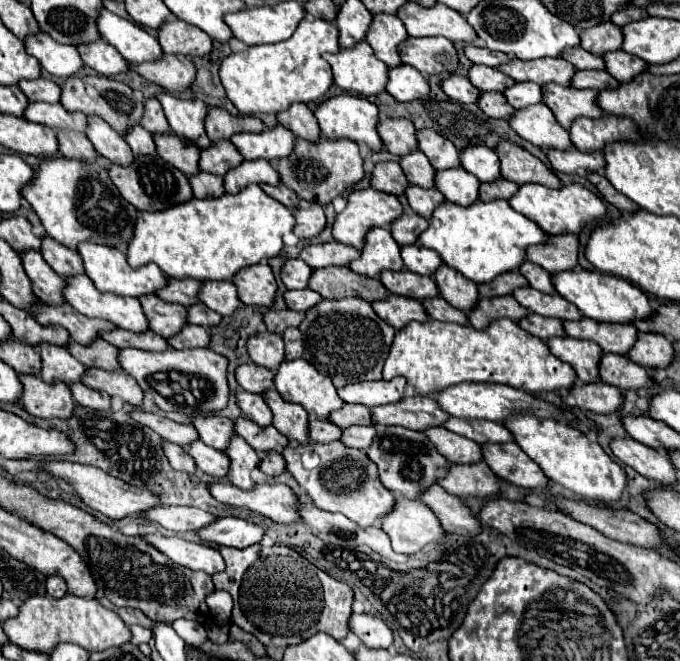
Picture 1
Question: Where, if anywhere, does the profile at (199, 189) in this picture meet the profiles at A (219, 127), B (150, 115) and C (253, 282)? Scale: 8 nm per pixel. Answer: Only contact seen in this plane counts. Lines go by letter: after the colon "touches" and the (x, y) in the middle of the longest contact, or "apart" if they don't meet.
A: apart
B: apart
C: apart

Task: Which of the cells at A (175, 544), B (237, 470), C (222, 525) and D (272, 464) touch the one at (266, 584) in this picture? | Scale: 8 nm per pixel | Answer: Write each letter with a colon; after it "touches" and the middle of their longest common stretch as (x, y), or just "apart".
A: touches (223, 562)
B: apart
C: touches (238, 548)
D: apart

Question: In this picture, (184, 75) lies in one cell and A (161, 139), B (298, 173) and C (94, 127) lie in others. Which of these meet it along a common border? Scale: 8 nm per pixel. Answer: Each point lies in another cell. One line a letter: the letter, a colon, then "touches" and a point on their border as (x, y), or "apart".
A: apart
B: apart
C: apart

